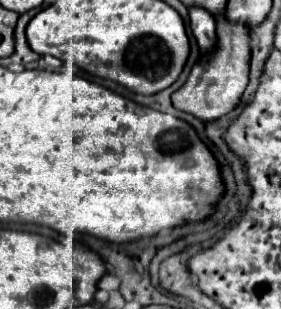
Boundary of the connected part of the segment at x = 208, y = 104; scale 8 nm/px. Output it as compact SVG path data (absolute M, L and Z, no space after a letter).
M216 16L220 52L208 56L208 60L198 60L192 68L186 84L172 94L174 108L196 116L202 122L214 122L230 114L238 104L248 86L248 62L250 62L250 32L240 24L228 24L226 16Z

